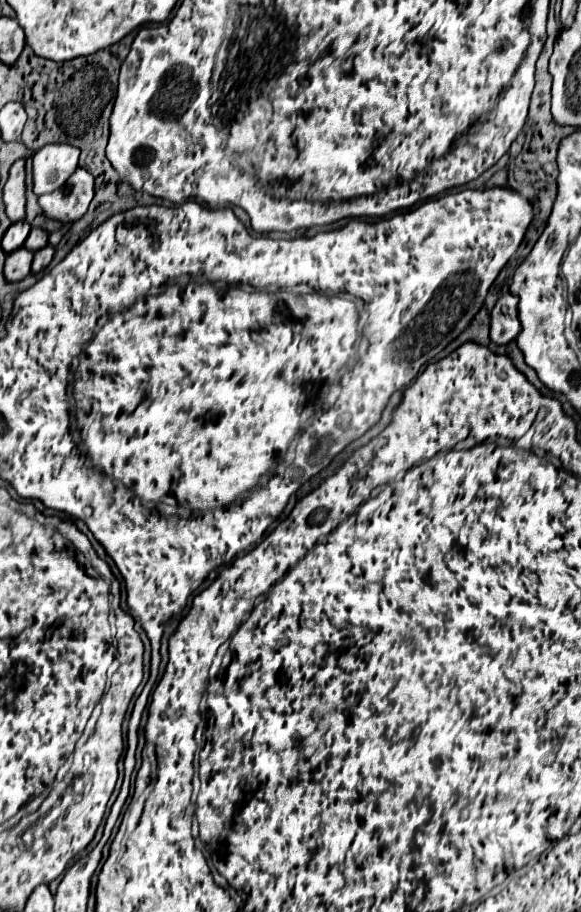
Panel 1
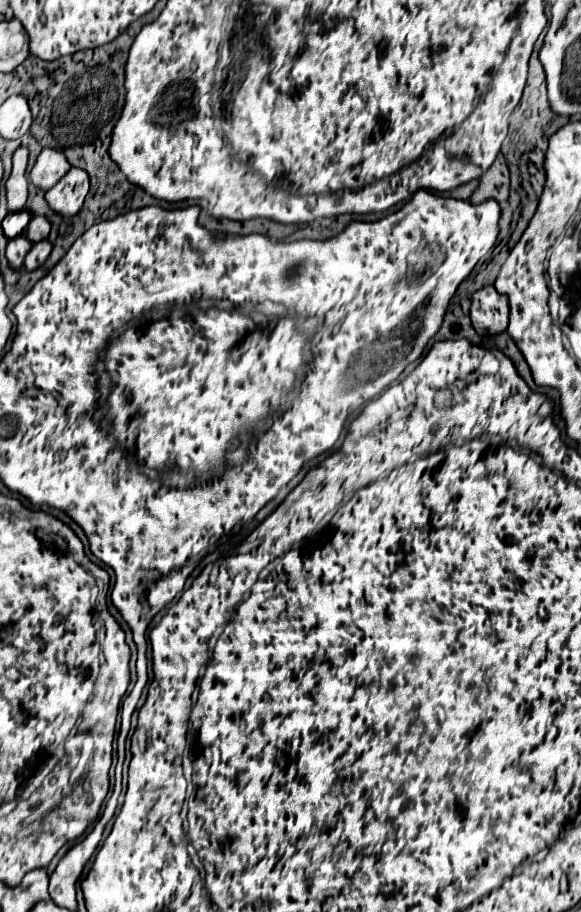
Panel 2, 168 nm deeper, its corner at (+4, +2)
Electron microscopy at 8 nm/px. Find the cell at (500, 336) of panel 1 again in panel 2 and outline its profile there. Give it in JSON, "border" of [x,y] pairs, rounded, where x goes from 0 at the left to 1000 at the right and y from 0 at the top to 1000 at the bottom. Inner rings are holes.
{"border":[[[828,315],[811,323],[811,356],[824,367],[866,365],[876,356],[876,330],[852,315]]]}

